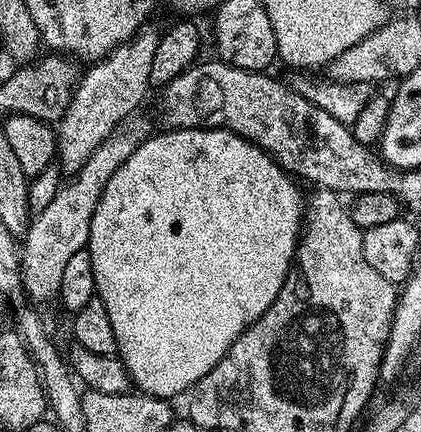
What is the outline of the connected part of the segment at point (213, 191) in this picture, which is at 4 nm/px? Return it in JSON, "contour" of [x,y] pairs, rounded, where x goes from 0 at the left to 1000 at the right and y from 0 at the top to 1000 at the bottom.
{"contour":[[[430,294],[390,306],[390,313],[361,310],[342,319],[306,363],[306,373],[297,373],[297,382],[287,382],[287,391],[268,400],[264,421],[247,428],[240,465],[221,493],[221,521],[211,530],[211,558],[202,579],[221,595],[226,678],[249,706],[249,725],[259,725],[273,810],[309,863],[314,889],[337,912],[406,928],[413,926],[413,914],[432,917],[451,907],[456,891],[477,882],[477,873],[487,873],[487,863],[496,863],[496,854],[506,854],[506,845],[515,845],[515,836],[534,826],[553,789],[572,780],[572,771],[594,748],[608,748],[629,725],[629,715],[648,706],[658,678],[667,678],[705,600],[715,528],[724,514],[724,451],[722,444],[710,444],[713,426],[672,394],[646,359],[629,354],[591,324],[575,322],[563,308],[530,303],[523,294]]]}

